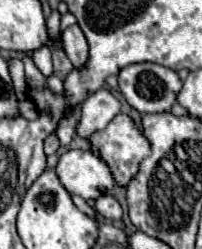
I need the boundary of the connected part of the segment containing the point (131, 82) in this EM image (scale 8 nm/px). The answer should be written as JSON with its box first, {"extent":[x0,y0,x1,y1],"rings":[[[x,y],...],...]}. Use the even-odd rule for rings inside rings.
{"extent":[118,63,182,113],"rings":[[[156,63],[128,65],[118,73],[124,99],[140,113],[164,113],[176,103],[182,81],[176,71]]]}

